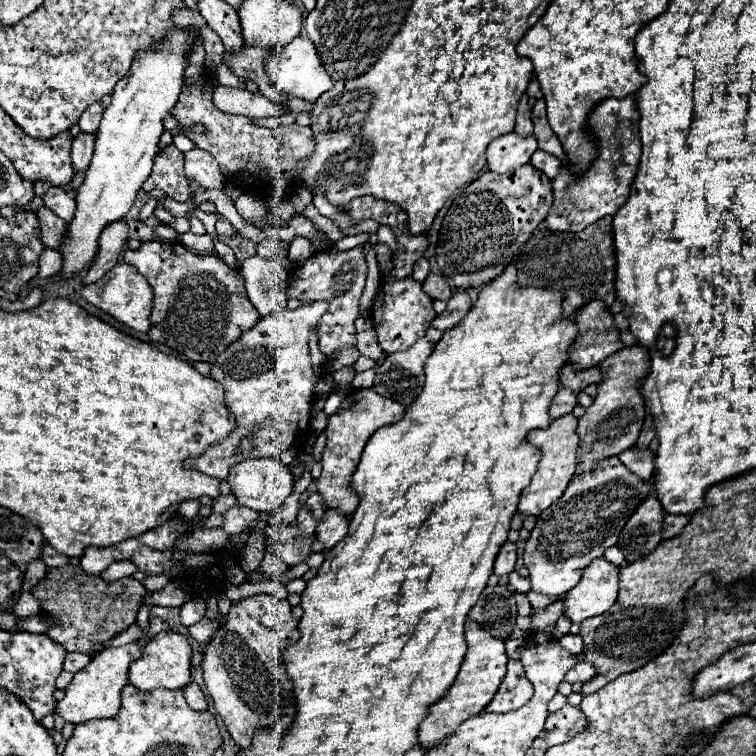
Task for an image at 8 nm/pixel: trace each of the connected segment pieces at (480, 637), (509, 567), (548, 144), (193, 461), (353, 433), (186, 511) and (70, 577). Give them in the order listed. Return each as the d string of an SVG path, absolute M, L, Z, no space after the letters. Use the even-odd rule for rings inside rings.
M466 620L466 626L464 626L464 636L466 636L466 644L468 644L468 650L466 650L466 656L464 656L464 662L460 666L460 672L456 676L456 682L452 684L452 688L448 690L448 694L430 708L426 720L420 724L420 732L418 732L418 740L420 740L420 746L424 750L432 750L432 748L438 748L444 740L448 740L456 728L468 720L470 716L476 716L480 714L486 704L494 698L504 674L506 674L506 654L504 654L504 642L502 640L496 640L494 636L490 636L488 632L484 632L476 622L472 620Z
M506 542L498 556L496 556L496 562L494 562L494 574L496 576L504 576L504 574L510 574L514 570L514 564L516 564L516 544L514 542Z
M536 100L534 108L532 108L532 120L534 120L534 136L538 140L538 148L560 158L562 162L566 162L566 154L564 154L564 146L560 144L558 136L552 132L548 118L546 118L546 106L544 100Z
M310 302L296 310L282 308L272 312L270 316L260 318L254 328L244 332L216 358L210 376L224 386L226 408L234 414L236 428L226 436L226 440L208 446L202 456L188 458L184 466L192 466L218 480L226 480L230 468L248 456L272 456L280 458L284 464L294 462L306 446L310 422L308 410L312 404L312 390L318 382L308 356L308 332L318 324L326 310L326 302ZM248 434L252 436L254 448L250 448L250 452L240 452L240 442Z
M370 388L368 390L354 390L342 400L340 410L328 418L328 426L326 426L328 444L326 444L322 460L320 460L322 474L316 480L316 490L324 498L326 508L338 510L344 516L350 516L356 510L358 496L350 488L350 476L358 466L360 454L362 454L368 438L380 426L388 426L392 422L398 422L402 416L404 416L404 406L402 404L398 404L390 398L384 398L384 396L376 394Z
M187 500L182 502L178 507L178 513L191 520L198 516L198 512L200 509L201 503L197 500Z
M80 566L50 568L46 576L32 588L32 596L40 602L40 614L52 618L48 634L60 642L68 652L96 654L108 646L108 642L136 622L138 608L146 598L146 588L140 580L128 576L116 582L106 582L96 574L86 574Z

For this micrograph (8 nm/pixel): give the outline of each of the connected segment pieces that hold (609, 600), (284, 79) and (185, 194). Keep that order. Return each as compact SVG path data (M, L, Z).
M600 558L584 568L580 582L564 594L564 616L580 624L584 618L606 612L618 596L618 568L616 564Z
M296 36L296 40L292 40L290 44L286 44L282 48L274 48L272 54L268 54L268 58L266 58L266 74L272 80L272 84L276 88L280 88L282 92L300 96L302 100L308 100L308 102L314 102L320 94L324 94L326 90L332 88L332 80L326 74L326 70L322 68L316 48L304 36Z
M172 144L166 146L156 156L152 174L142 184L144 192L150 192L152 188L162 190L166 196L174 198L176 202L188 202L190 200L190 188L188 188L188 182L184 176L184 156Z

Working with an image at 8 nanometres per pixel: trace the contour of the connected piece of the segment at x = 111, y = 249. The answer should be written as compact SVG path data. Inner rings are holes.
M124 220L112 222L102 230L98 254L92 260L86 276L82 278L84 286L94 284L96 280L100 280L118 262L118 256L120 256L122 248L126 246L126 238L128 238L128 226L126 226Z

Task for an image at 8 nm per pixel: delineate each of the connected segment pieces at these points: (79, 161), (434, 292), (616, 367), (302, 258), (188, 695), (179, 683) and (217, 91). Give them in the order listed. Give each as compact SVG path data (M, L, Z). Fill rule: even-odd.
M80 132L74 138L74 142L72 142L72 164L74 164L76 172L88 168L92 152L94 152L94 140L96 140L96 136L88 134L88 132Z
M430 274L430 276L422 282L422 288L424 288L424 292L426 292L430 298L438 298L438 300L444 300L444 302L452 296L450 284L448 284L448 280L446 280L442 274Z
M642 346L622 348L620 352L614 352L600 364L602 380L596 384L598 392L592 400L592 406L586 410L586 414L578 420L578 464L576 464L576 476L588 472L588 468L594 468L598 462L620 456L626 448L632 448L638 440L646 410L642 410L642 396L638 392L640 376L644 378L648 372L648 354ZM630 402L630 408L628 408Z
M294 236L294 240L290 242L290 260L294 262L294 264L302 264L302 262L306 262L310 256L312 256L312 244L310 244L310 240L308 238L304 238L304 236Z
M190 682L182 692L184 692L184 698L186 698L186 702L188 702L188 706L190 706L192 710L206 710L206 708L208 708L206 696L204 696L204 692L200 690L198 684Z
M170 630L160 632L156 638L152 638L144 646L142 656L132 662L128 682L136 686L138 690L156 690L156 688L180 690L190 682L190 658L192 658L192 648L186 636L178 632L170 632Z
M216 86L212 92L214 106L222 112L243 115L248 118L278 118L280 106L262 94L252 94L242 88Z

